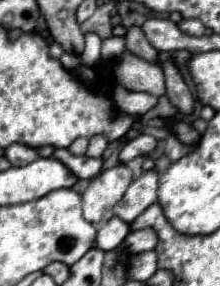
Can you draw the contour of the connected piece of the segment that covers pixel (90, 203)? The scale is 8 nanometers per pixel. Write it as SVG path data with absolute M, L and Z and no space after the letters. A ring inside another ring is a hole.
M123 163L117 167L103 170L95 179L91 179L87 191L83 193L83 217L89 223L99 223L101 219L105 219L107 211L111 213L111 209L123 197L131 181L133 181L133 173ZM107 201L109 201L109 207L101 205Z

